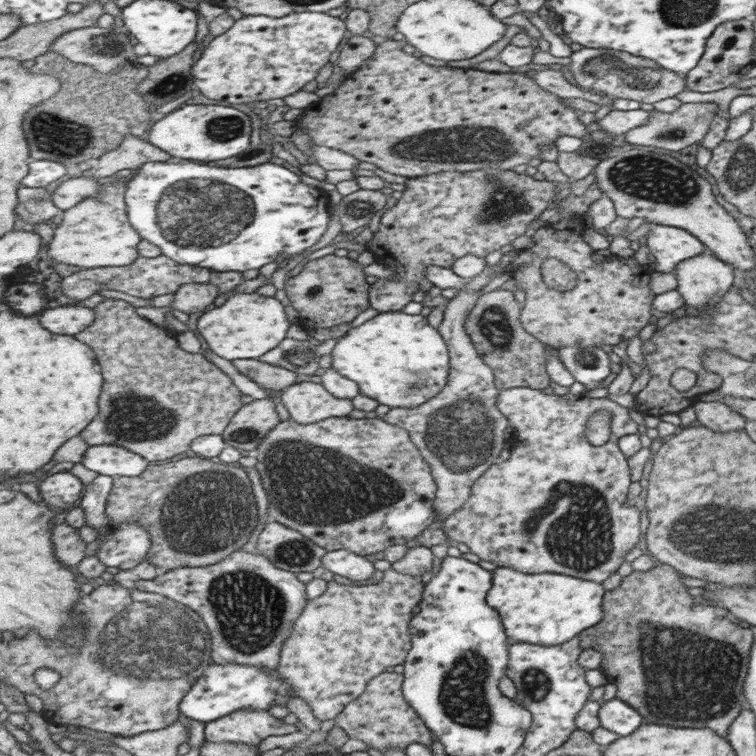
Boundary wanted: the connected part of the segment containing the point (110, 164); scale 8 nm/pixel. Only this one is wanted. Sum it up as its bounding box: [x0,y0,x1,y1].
[47,135,171,194]

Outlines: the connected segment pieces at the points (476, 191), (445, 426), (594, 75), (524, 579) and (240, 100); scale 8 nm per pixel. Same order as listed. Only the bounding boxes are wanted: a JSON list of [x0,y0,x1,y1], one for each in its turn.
[[367,166,557,313],[382,266,511,524],[566,47,686,104],[487,567,606,646],[193,12,345,108]]

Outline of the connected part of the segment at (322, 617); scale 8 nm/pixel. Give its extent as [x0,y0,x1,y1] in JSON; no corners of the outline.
[276,569,423,720]

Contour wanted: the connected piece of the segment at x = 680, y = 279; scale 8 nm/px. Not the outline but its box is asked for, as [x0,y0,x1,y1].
[673,248,734,317]

